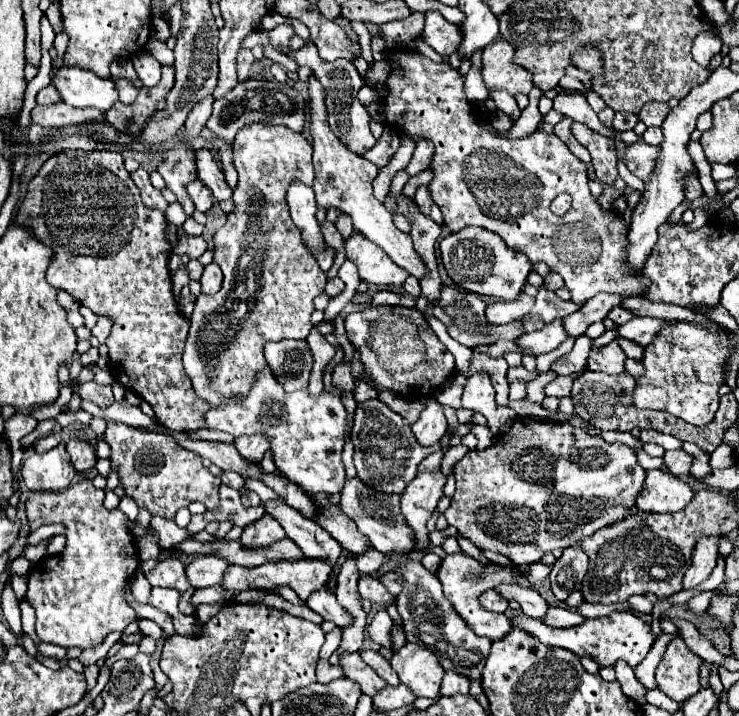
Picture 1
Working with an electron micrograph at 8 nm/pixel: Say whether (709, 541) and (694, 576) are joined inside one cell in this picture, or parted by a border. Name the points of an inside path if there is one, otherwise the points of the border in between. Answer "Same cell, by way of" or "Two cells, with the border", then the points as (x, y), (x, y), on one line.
Same cell, by way of (701, 559)

